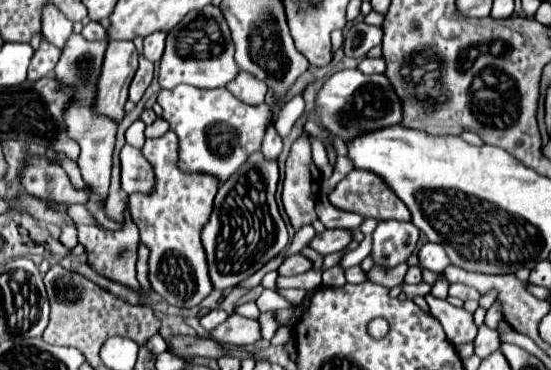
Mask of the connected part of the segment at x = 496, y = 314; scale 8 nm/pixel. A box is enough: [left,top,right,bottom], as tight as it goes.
[484,300,502,329]

